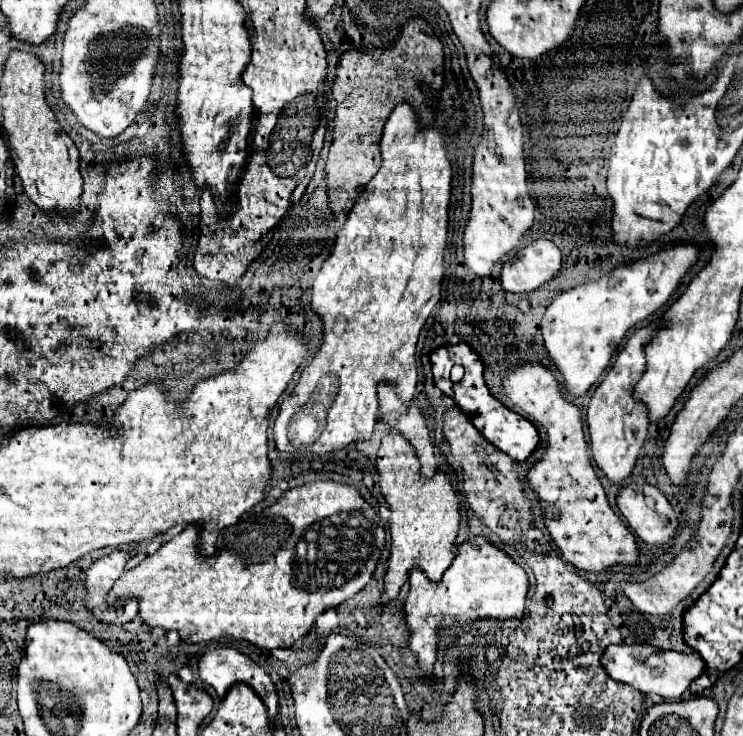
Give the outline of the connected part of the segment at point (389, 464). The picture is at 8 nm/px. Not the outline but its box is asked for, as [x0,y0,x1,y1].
[377,434,461,602]

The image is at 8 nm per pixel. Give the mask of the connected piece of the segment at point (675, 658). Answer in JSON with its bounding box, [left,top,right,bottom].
[603,644,705,700]

